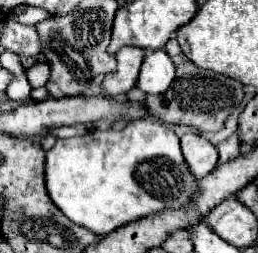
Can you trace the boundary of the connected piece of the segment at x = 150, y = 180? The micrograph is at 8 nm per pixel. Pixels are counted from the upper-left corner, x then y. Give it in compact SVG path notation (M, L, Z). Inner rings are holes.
M147 118L127 124L123 130L91 130L83 136L57 140L57 144L47 152L45 162L47 192L55 206L75 224L89 228L91 232L105 236L123 224L135 222L137 218L151 216L151 212L161 212L163 208L183 208L191 204L199 180L191 176L183 160L179 146L179 136L165 122Z

